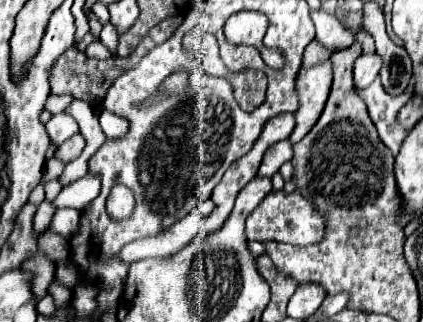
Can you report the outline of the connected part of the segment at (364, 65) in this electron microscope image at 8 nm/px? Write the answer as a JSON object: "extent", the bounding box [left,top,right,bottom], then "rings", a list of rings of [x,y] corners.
{"extent":[354,54,382,90],"rings":[[[362,54],[354,64],[354,82],[356,88],[362,90],[374,82],[382,68],[382,58],[378,54]]]}

